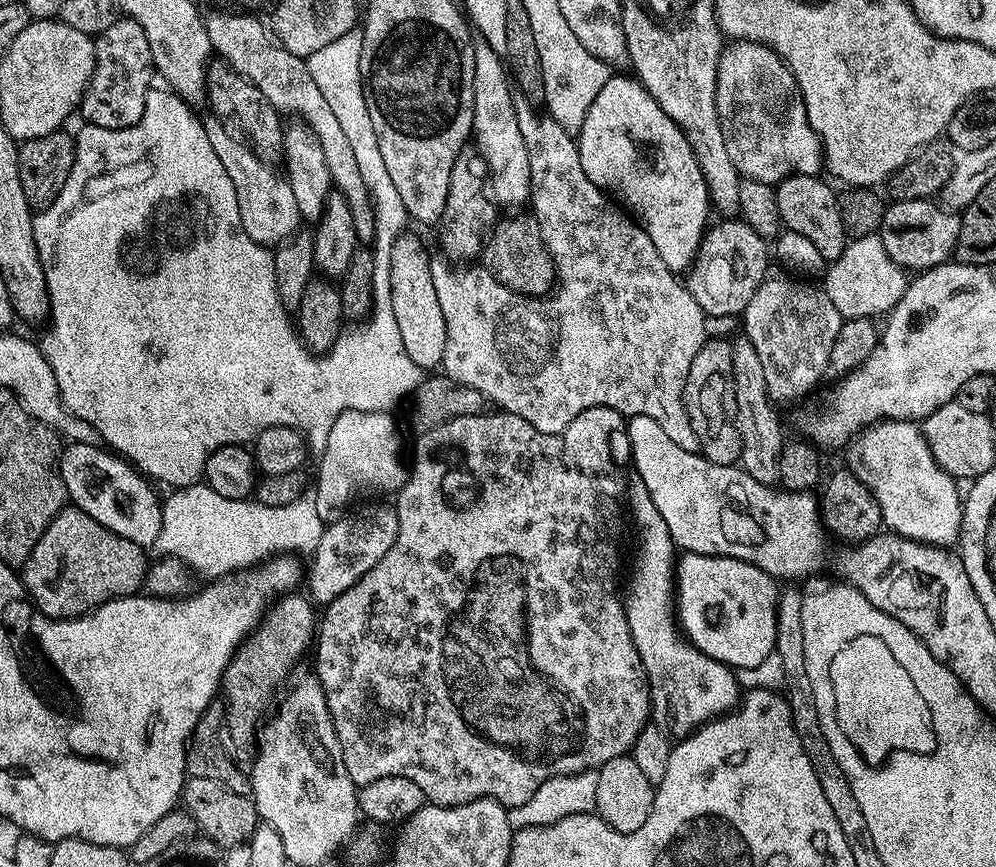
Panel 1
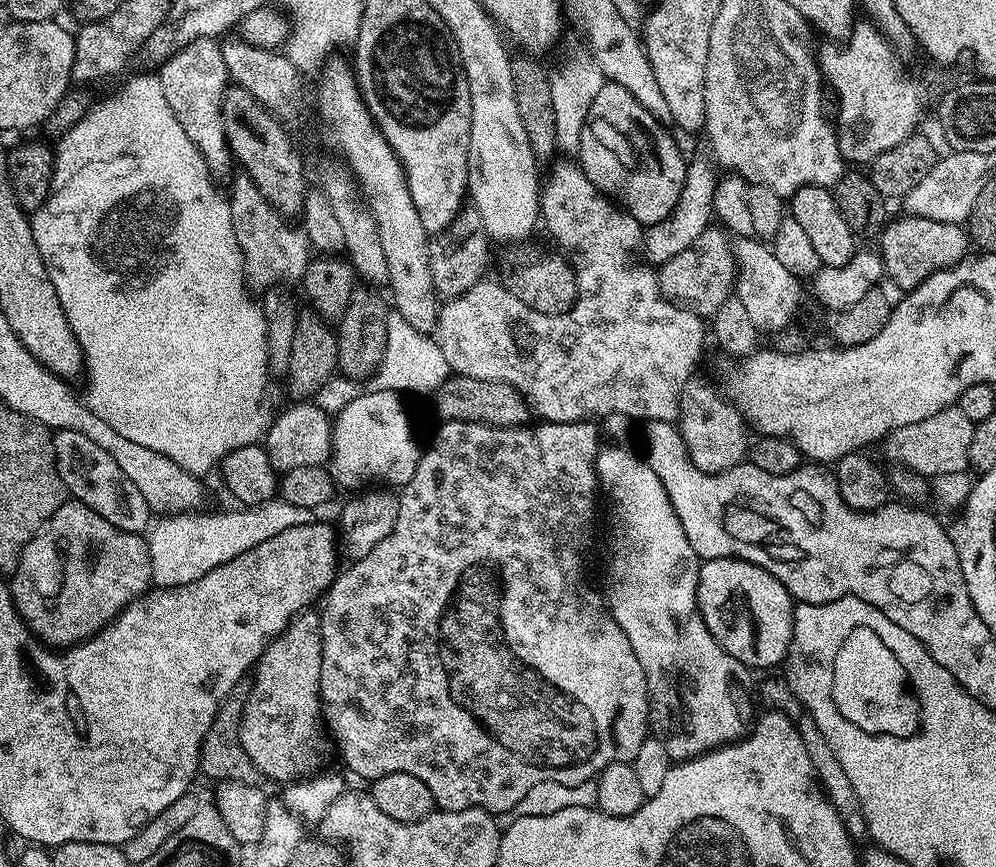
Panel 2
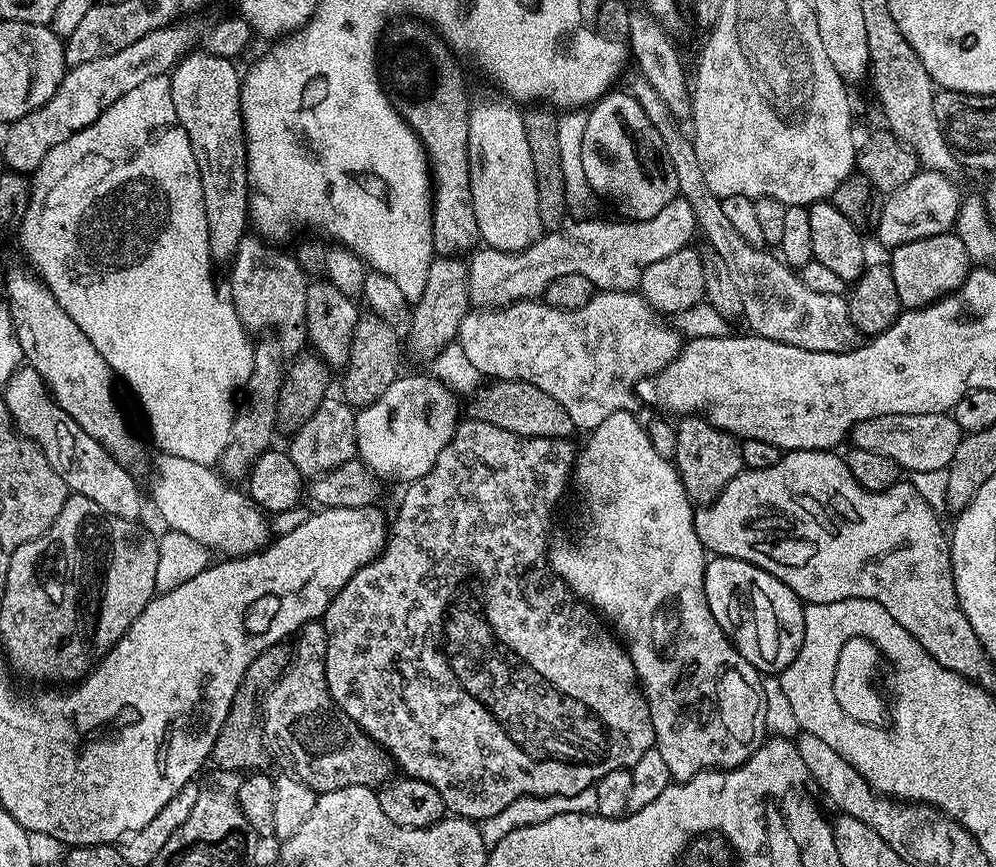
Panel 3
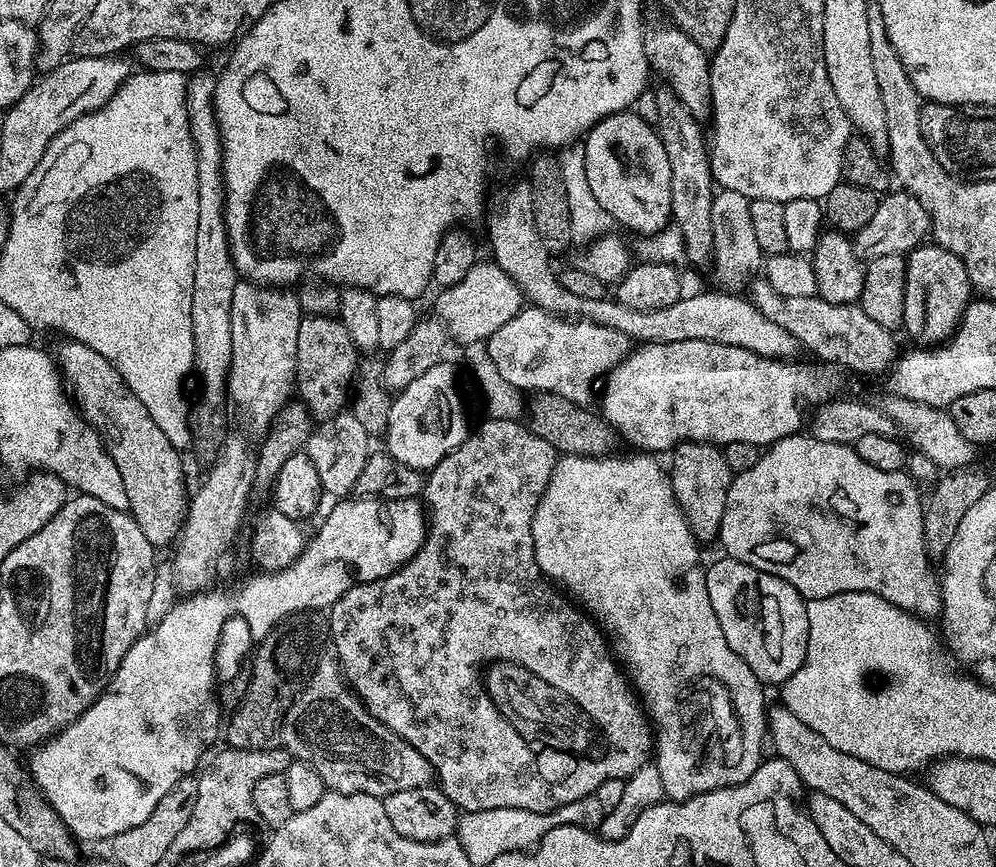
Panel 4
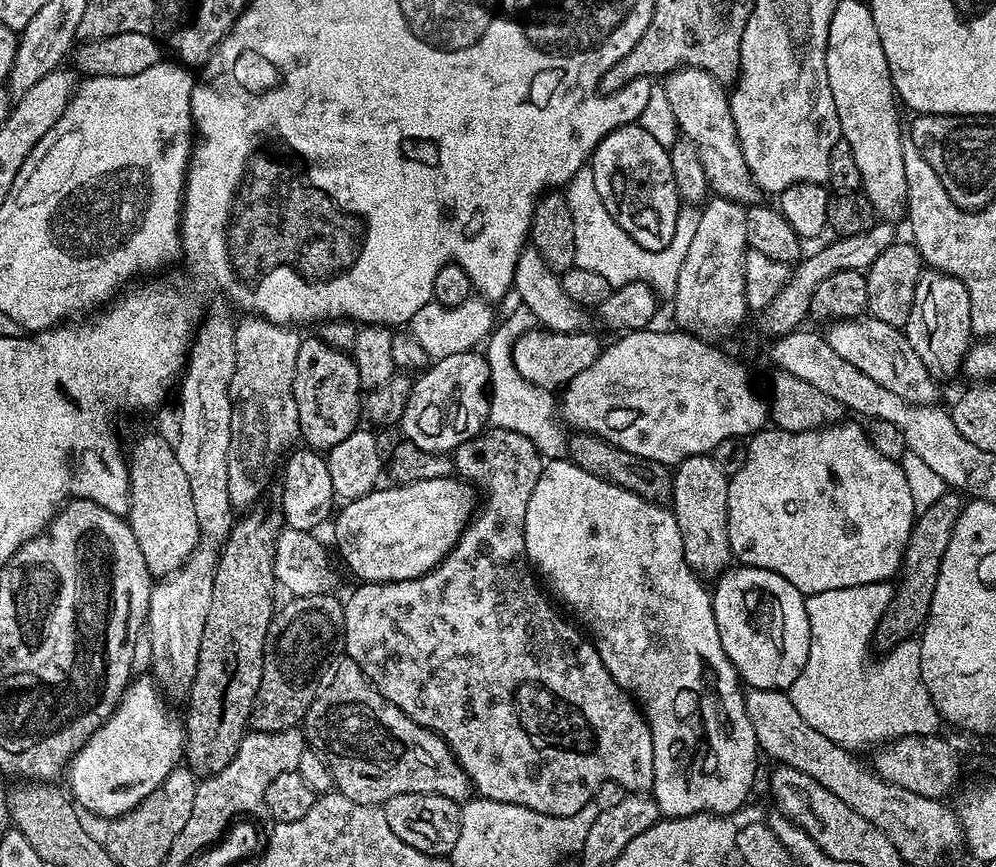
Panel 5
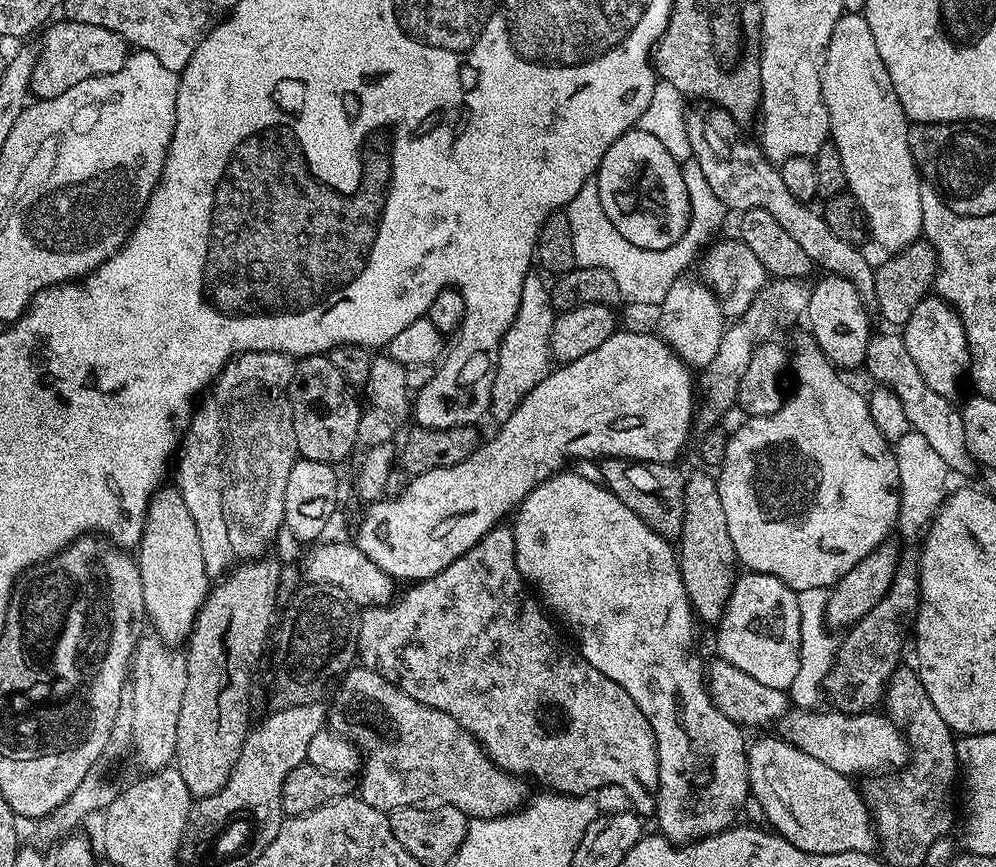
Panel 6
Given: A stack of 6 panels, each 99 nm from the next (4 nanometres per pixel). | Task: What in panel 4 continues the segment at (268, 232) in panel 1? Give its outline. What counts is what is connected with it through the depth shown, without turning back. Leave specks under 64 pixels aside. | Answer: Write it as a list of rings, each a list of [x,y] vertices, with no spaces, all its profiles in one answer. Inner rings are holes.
[[[241,279],[234,286],[234,302],[230,302],[230,326],[232,327],[232,369],[228,375],[227,395],[244,415],[244,424],[252,432],[264,434],[274,422],[278,410],[286,406],[294,396],[296,382],[296,355],[298,354],[298,326],[302,309],[297,293],[277,290],[272,286],[254,284]]]

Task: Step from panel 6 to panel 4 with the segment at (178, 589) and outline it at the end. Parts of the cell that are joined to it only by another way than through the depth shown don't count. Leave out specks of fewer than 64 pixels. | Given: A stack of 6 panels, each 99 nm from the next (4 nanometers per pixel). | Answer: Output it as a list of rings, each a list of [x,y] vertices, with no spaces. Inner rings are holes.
[[[65,339],[64,344],[60,344],[54,351],[54,359],[56,367],[60,370],[63,383],[70,389],[71,399],[76,405],[76,411],[84,417],[84,420],[93,430],[100,436],[100,441],[104,443],[104,449],[110,454],[110,458],[114,458],[114,466],[118,466],[118,474],[122,474],[122,486],[126,489],[126,498],[128,499],[127,511],[134,518],[134,522],[138,522],[138,527],[142,529],[142,534],[146,534],[146,542],[150,542],[153,546],[161,546],[160,544],[171,545],[173,541],[179,537],[186,519],[186,509],[190,503],[189,493],[184,493],[184,464],[180,461],[182,456],[181,449],[176,448],[170,438],[166,438],[166,434],[162,434],[162,429],[158,427],[158,422],[154,422],[154,418],[150,418],[150,410],[146,410],[146,406],[142,406],[142,401],[134,394],[134,390],[130,390],[130,386],[126,386],[126,382],[122,378],[122,374],[118,374],[116,367],[112,365],[102,354],[98,354],[98,350],[90,350],[90,346],[86,346],[81,340]]]

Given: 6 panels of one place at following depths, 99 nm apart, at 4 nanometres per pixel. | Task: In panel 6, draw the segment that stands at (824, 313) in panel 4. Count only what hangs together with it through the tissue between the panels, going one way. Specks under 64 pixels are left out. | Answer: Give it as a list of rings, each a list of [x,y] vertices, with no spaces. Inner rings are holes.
[[[884,330],[882,334],[877,333],[867,346],[867,358],[865,367],[877,379],[879,385],[893,389],[902,402],[903,410],[913,431],[916,431],[933,447],[935,453],[943,459],[951,473],[970,474],[976,470],[976,463],[969,454],[966,446],[966,434],[963,429],[960,408],[949,397],[935,393],[926,386],[925,379],[910,357],[906,349],[903,337],[895,331]]]

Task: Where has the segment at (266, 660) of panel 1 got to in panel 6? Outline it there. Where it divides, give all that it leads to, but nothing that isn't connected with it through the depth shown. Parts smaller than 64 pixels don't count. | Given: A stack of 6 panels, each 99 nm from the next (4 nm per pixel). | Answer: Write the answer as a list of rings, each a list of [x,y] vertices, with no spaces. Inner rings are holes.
[[[363,666],[349,668],[339,684],[335,689],[337,692],[332,700],[332,708],[330,704],[330,724],[337,733],[346,733],[347,739],[362,753],[362,767],[358,773],[358,796],[366,802],[366,806],[374,806],[380,812],[391,814],[395,808],[449,804],[462,810],[465,816],[477,820],[509,816],[511,812],[524,807],[529,799],[529,785],[521,777],[501,770],[485,754],[484,747],[478,743],[476,737],[458,722],[454,722],[450,714],[434,710],[410,698],[392,681],[382,678],[382,674]]]

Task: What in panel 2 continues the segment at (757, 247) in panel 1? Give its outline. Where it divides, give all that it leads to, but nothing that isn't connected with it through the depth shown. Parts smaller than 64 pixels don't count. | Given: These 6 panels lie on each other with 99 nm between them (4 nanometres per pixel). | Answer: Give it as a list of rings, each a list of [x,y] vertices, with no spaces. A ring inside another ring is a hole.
[[[709,226],[682,254],[674,254],[664,264],[659,265],[658,279],[660,293],[668,300],[691,310],[695,316],[710,318],[733,295],[736,286],[736,260],[732,253],[729,233],[720,226]]]

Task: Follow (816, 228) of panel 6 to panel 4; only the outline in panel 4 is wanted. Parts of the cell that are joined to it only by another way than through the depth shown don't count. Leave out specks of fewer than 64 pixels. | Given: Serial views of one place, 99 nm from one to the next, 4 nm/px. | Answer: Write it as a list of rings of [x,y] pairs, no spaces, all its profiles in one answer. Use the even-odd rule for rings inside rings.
[[[671,22],[648,28],[644,33],[644,55],[653,73],[664,79],[663,83],[690,110],[696,121],[704,122],[712,114],[712,95],[710,94],[710,56],[698,42],[686,35],[682,29]]]

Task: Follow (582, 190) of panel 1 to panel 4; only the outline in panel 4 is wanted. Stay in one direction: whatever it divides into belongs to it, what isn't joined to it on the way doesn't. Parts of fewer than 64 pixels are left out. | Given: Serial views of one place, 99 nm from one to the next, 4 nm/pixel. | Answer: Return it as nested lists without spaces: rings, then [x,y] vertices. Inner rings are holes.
[[[525,306],[517,316],[510,318],[510,322],[506,322],[506,326],[502,326],[502,330],[494,330],[486,347],[490,358],[494,358],[494,366],[498,366],[498,374],[502,374],[502,378],[506,378],[506,382],[510,382],[515,388],[528,394],[560,394],[574,403],[587,405],[592,396],[592,387],[596,383],[597,387],[612,369],[628,357],[634,344],[629,336],[618,330],[610,330],[610,326],[598,326],[592,320],[555,316],[541,308]]]

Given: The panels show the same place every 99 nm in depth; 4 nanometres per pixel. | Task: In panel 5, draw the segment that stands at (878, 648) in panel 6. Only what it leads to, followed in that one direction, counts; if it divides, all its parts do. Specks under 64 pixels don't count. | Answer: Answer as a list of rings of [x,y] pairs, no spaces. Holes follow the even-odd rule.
[[[948,490],[928,510],[919,513],[916,521],[912,523],[904,559],[900,562],[898,579],[894,584],[892,601],[876,628],[876,636],[884,639],[885,645],[891,646],[900,643],[901,640],[915,637],[923,629],[930,610],[934,586],[938,582],[938,570],[942,566],[946,546],[950,544],[950,534],[964,506],[965,501],[961,493]]]

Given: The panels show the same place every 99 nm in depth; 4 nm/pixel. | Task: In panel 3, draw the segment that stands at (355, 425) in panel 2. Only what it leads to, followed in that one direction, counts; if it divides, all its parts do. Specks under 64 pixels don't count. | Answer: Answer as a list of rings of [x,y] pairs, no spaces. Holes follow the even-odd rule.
[[[428,374],[412,376],[409,380],[404,379],[397,378],[390,386],[390,390],[386,390],[386,394],[378,398],[378,402],[356,412],[356,451],[358,459],[373,474],[380,477],[381,481],[401,480],[401,485],[407,486],[413,480],[422,478],[422,474],[426,474],[426,470],[434,466],[438,454],[442,454],[444,447],[452,441],[456,425],[462,416],[462,408],[456,405],[457,393],[441,380]]]

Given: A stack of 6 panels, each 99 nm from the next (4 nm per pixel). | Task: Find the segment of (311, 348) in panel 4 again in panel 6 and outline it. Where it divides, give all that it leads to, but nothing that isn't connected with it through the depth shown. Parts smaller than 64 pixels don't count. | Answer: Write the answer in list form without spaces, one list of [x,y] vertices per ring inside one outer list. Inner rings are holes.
[[[327,354],[301,356],[295,361],[295,365],[296,369],[288,387],[288,401],[292,407],[294,438],[298,441],[300,456],[314,462],[333,466],[339,465],[339,460],[346,459],[351,454],[352,448],[357,447],[356,435],[358,434],[362,404],[356,401],[357,393],[350,387],[348,379],[342,374],[342,370],[338,366],[334,366],[334,362],[330,362]]]

